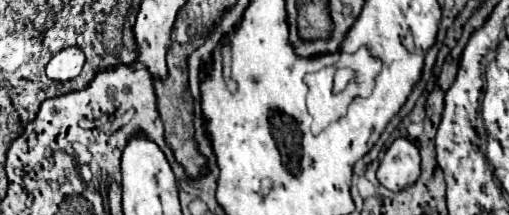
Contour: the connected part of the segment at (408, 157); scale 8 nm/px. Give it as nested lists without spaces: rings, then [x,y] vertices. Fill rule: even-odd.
[[[397,138],[389,146],[379,164],[377,180],[385,188],[399,192],[401,188],[407,188],[409,184],[417,182],[419,174],[421,174],[419,148],[409,138]]]

